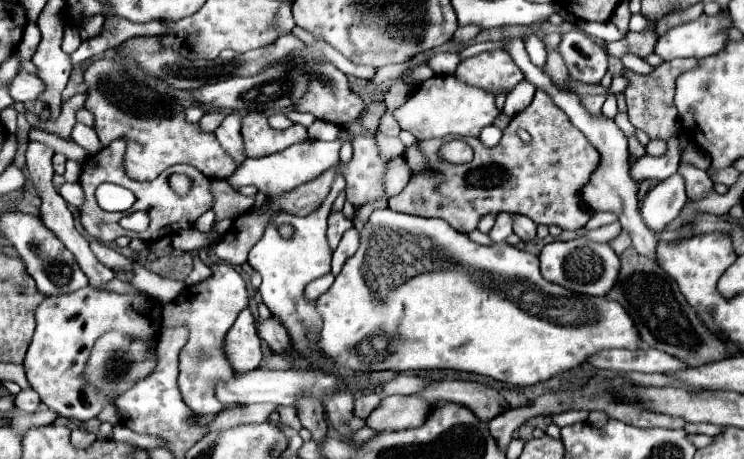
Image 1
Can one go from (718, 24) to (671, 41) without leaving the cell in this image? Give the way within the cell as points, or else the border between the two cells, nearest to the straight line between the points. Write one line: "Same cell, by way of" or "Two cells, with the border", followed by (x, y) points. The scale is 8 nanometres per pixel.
Same cell, by way of (679, 41)

